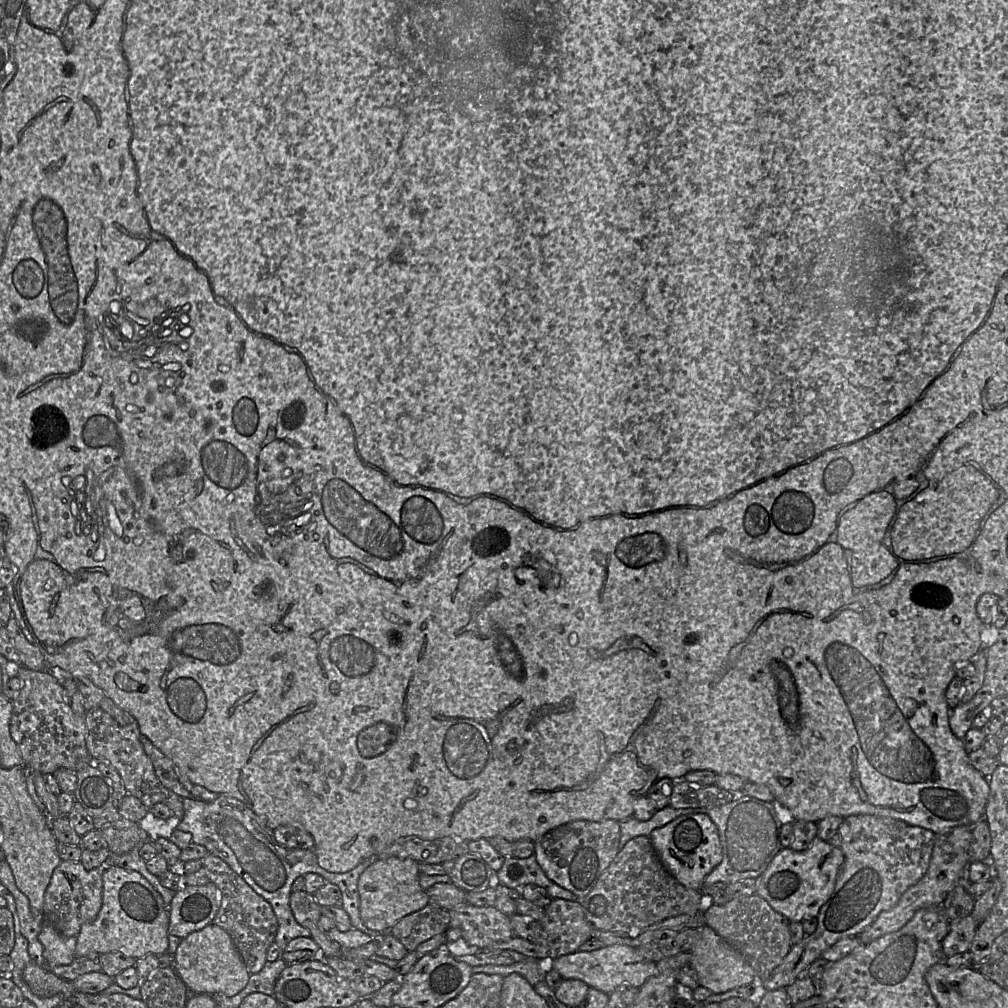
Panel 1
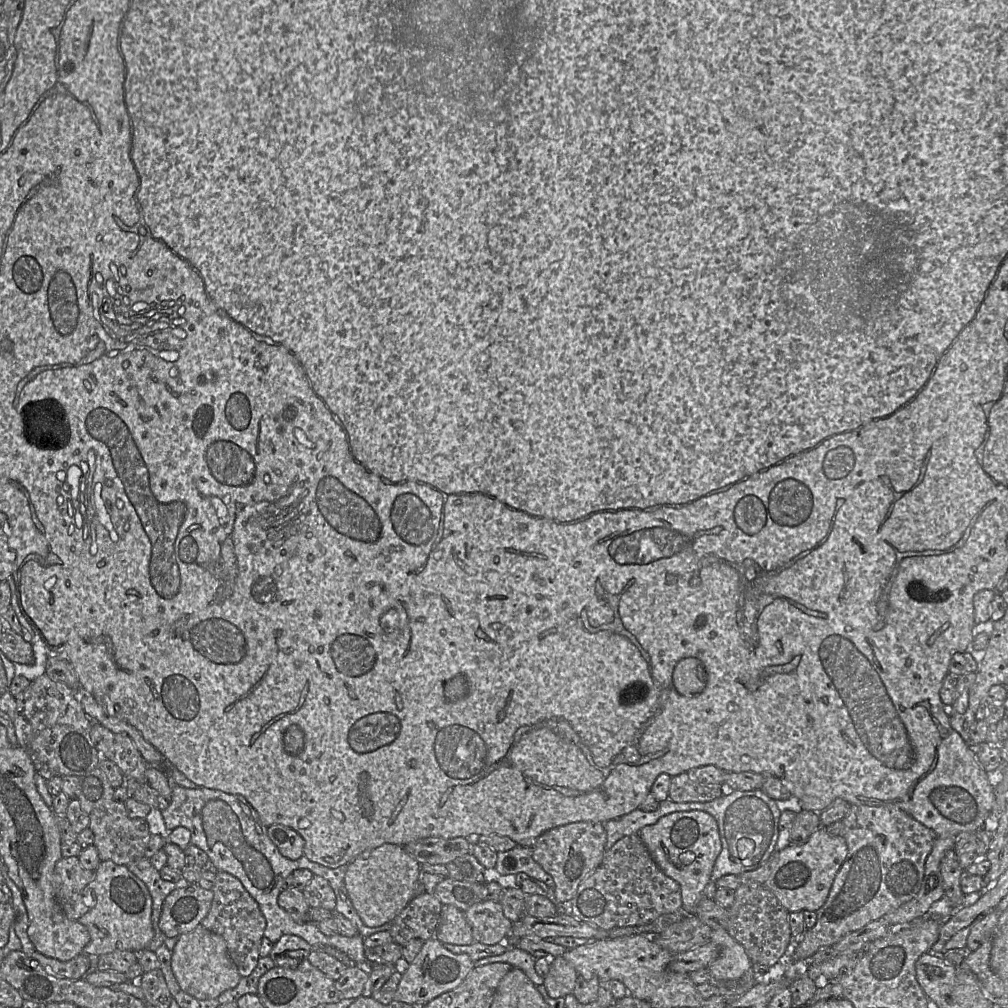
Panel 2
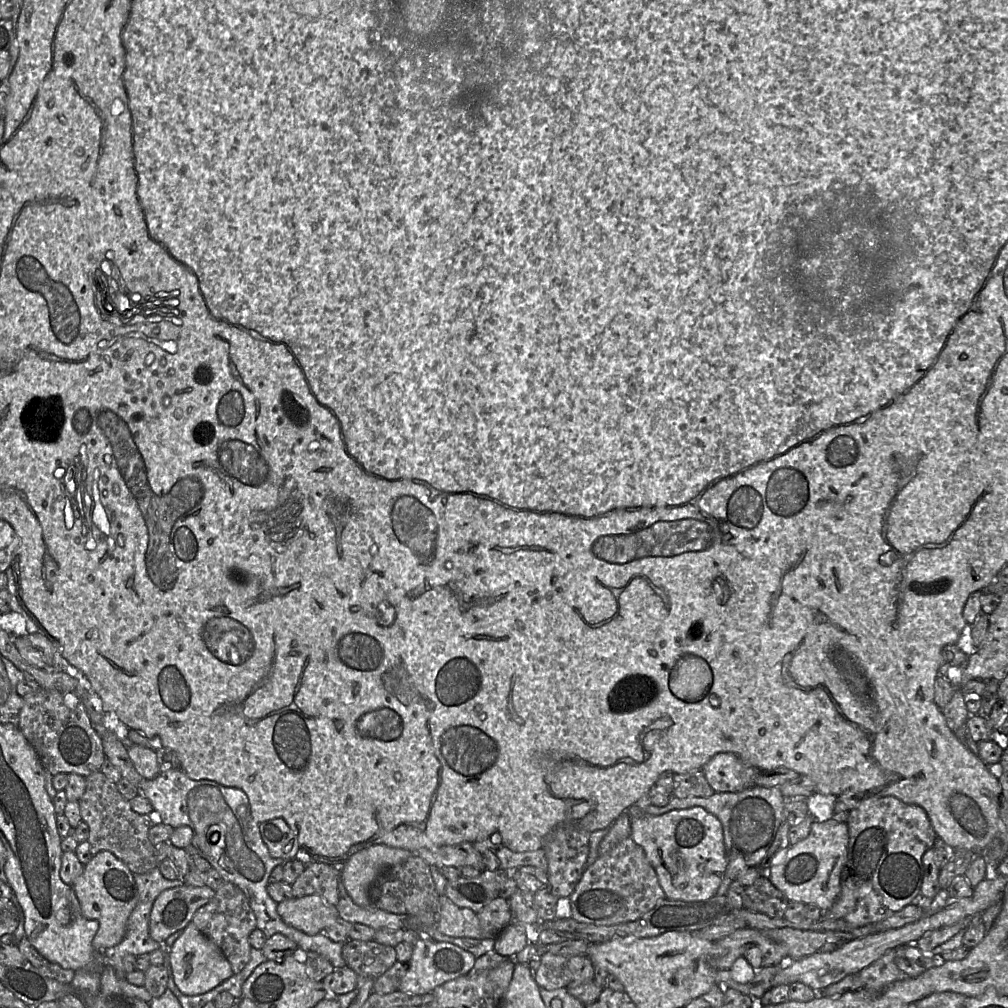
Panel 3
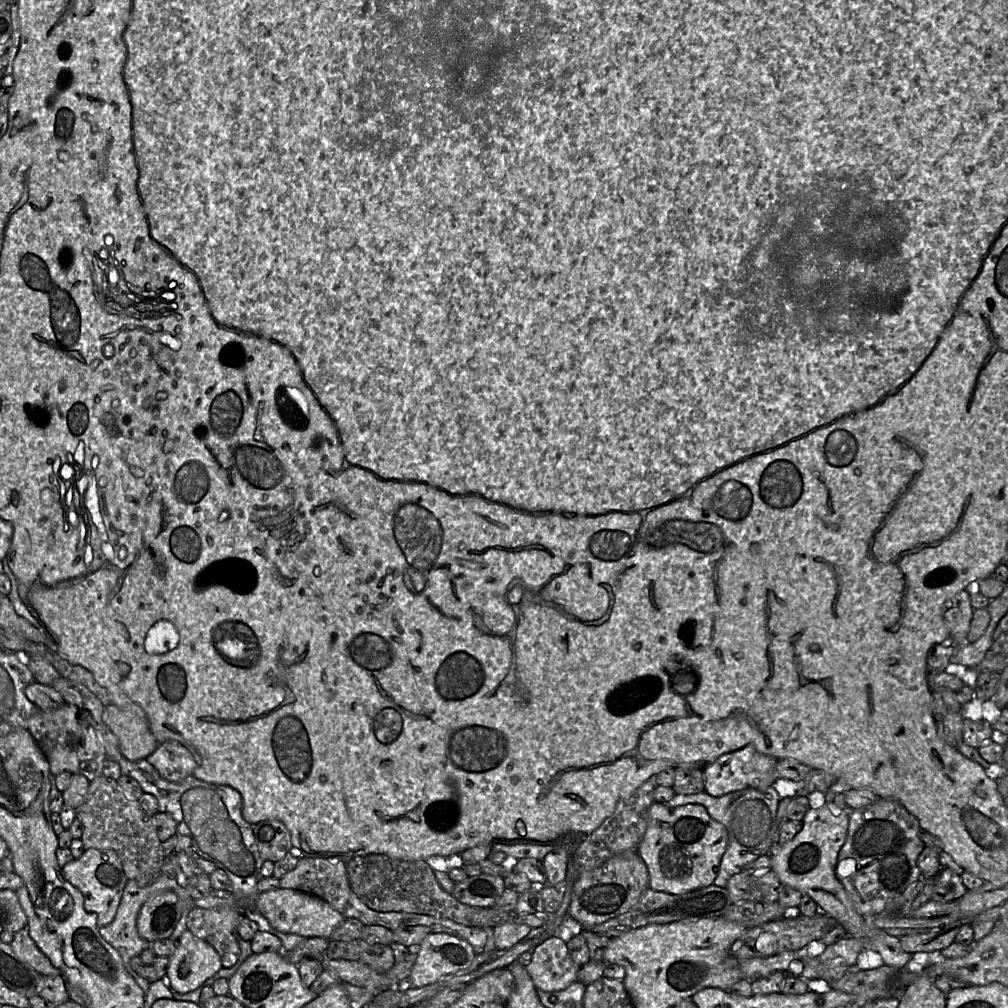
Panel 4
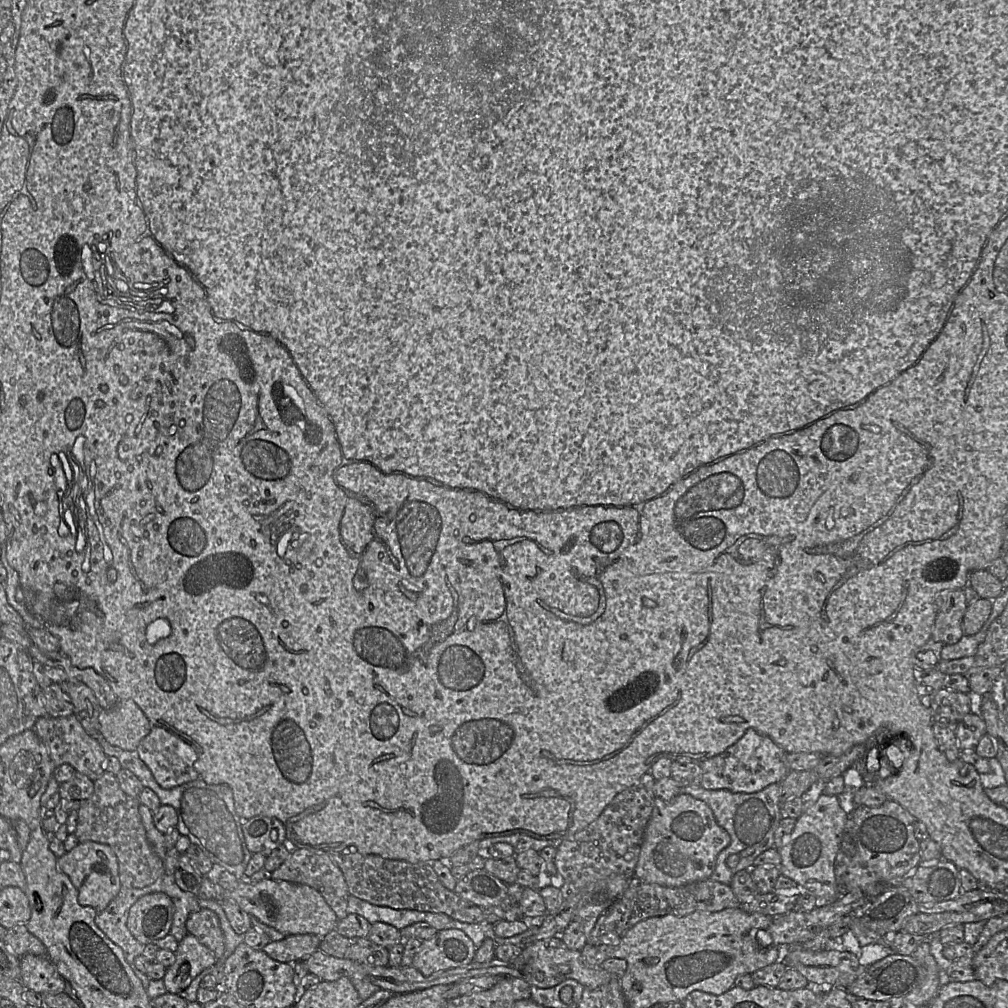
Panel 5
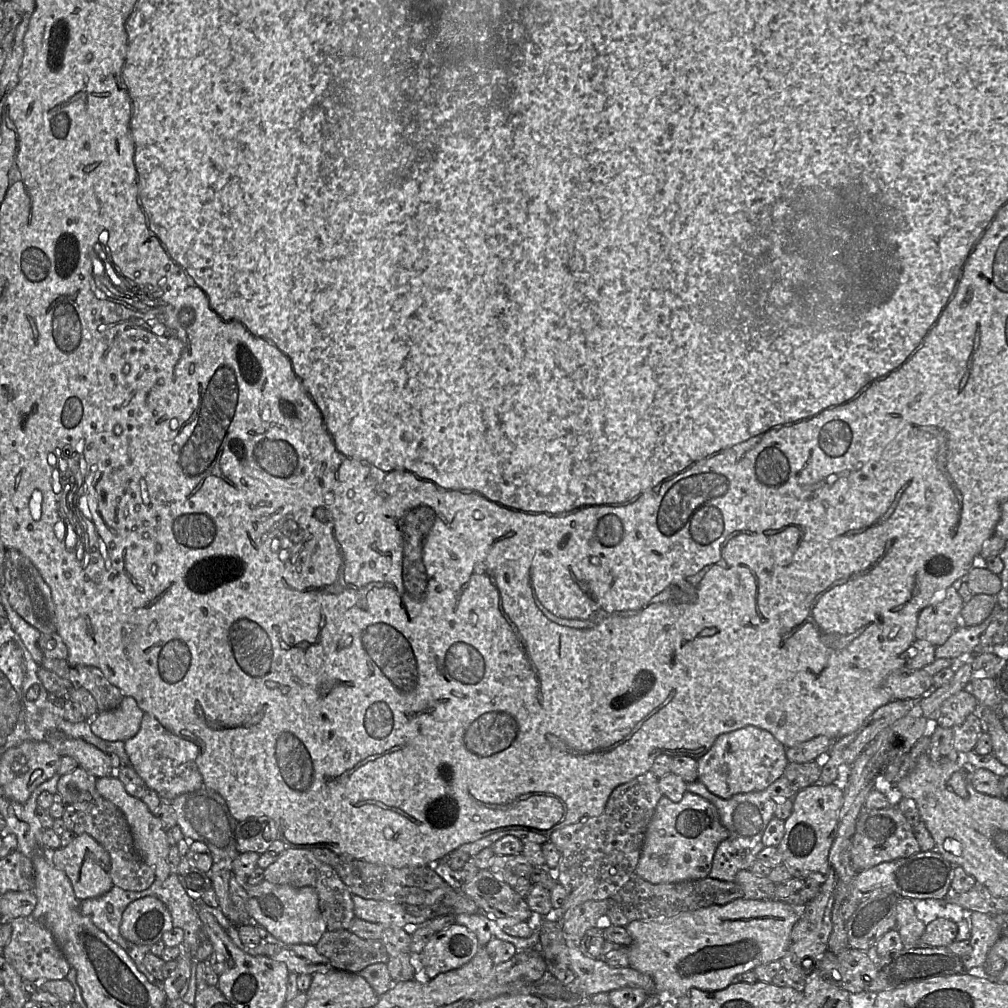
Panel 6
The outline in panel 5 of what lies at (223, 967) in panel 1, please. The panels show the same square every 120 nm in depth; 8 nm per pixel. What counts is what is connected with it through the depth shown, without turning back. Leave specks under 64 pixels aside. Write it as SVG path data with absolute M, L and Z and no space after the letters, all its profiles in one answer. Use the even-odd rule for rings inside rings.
M187 934L180 942L175 952L175 962L167 969L163 978L166 990L169 993L179 994L185 990L192 980L204 969L216 963L214 953L205 945L201 944L193 935Z

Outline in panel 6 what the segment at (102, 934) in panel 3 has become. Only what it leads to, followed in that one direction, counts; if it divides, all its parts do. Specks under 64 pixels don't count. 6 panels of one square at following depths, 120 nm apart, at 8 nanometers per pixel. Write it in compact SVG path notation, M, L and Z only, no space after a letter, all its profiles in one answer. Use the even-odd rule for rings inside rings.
M77 835L68 846L45 851L49 852L50 862L65 872L78 900L102 896L114 886L110 876L109 853L90 835Z

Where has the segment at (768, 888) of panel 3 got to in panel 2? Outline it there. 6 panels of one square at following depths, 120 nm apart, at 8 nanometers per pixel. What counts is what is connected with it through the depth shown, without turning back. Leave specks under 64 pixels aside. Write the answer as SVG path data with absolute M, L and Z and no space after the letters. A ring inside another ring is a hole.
M741 884L735 890L734 904L728 909L726 931L745 949L751 960L750 972L754 975L775 965L792 941L789 912L765 885Z

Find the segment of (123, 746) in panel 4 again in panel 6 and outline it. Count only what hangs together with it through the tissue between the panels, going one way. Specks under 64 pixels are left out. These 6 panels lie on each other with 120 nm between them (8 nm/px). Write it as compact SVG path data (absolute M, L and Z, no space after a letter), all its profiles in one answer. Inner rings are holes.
M124 696L117 708L98 712L90 720L90 728L101 739L124 742L139 732L143 715L135 699Z

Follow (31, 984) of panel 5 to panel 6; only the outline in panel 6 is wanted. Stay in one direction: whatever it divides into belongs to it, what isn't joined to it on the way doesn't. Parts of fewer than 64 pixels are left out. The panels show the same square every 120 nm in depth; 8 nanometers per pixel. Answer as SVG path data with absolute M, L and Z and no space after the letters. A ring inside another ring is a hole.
M32 916L6 920L12 933L8 944L3 947L3 957L15 969L22 979L32 982L37 980L64 980L71 965L58 947L52 933Z

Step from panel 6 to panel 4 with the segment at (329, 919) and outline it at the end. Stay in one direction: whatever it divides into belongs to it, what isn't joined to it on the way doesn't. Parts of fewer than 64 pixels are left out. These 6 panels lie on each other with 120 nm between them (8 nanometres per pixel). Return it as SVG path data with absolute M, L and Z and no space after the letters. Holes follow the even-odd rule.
M299 858L296 867L279 879L280 887L318 896L343 913L352 892L346 864L340 859Z

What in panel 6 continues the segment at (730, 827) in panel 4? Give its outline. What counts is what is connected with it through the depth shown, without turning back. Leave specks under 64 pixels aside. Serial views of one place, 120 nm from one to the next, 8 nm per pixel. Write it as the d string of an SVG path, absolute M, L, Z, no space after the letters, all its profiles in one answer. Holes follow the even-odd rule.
M781 776L768 788L762 791L739 793L729 799L723 799L710 792L704 783L696 780L687 783L687 790L702 796L716 806L719 812L720 821L726 827L730 835L723 840L716 849L709 878L719 879L726 882L735 881L740 870L750 870L760 851L765 847L763 844L764 832L775 817L777 805L785 799L793 799L795 793L788 779Z

